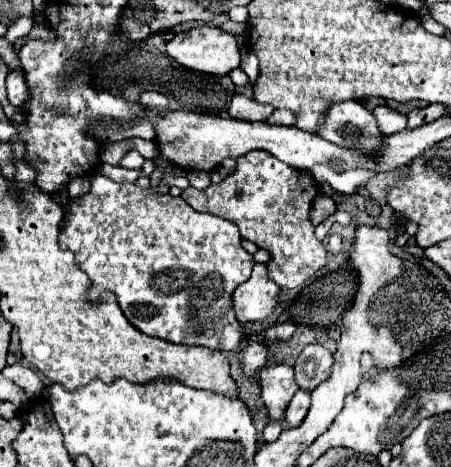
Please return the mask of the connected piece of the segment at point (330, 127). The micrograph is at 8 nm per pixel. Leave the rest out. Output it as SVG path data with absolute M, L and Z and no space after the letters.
M340 102L324 112L324 120L316 134L328 142L346 148L376 148L382 144L382 134L376 128L372 112L360 102Z

